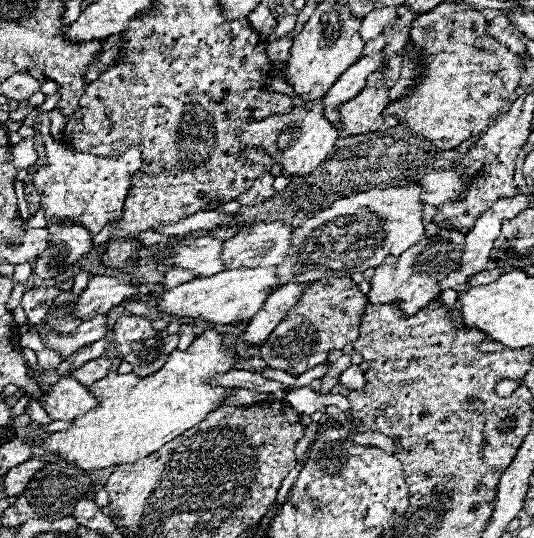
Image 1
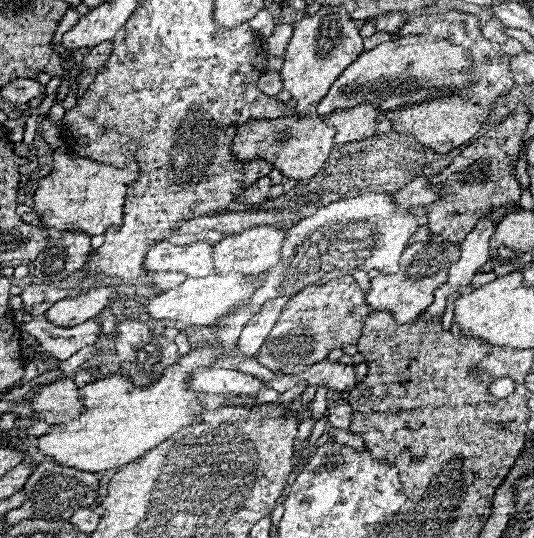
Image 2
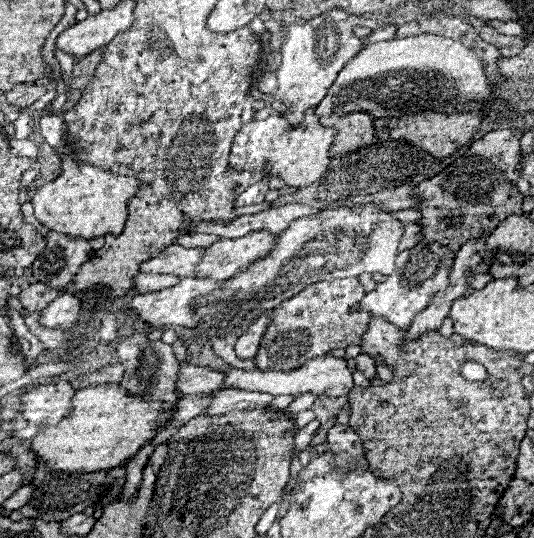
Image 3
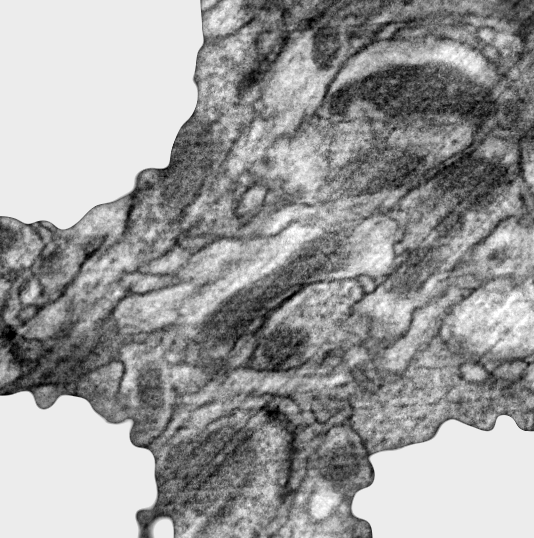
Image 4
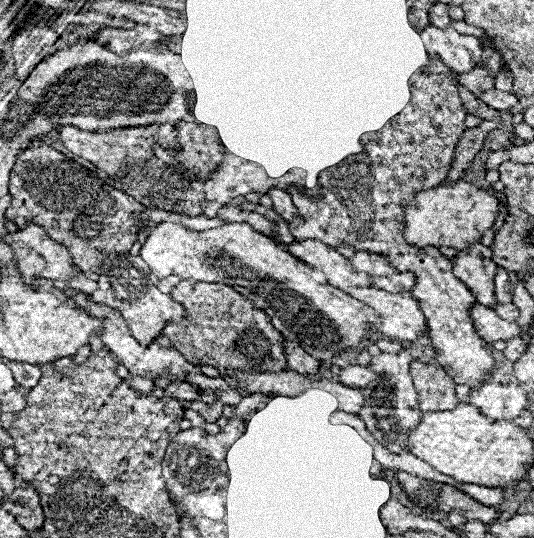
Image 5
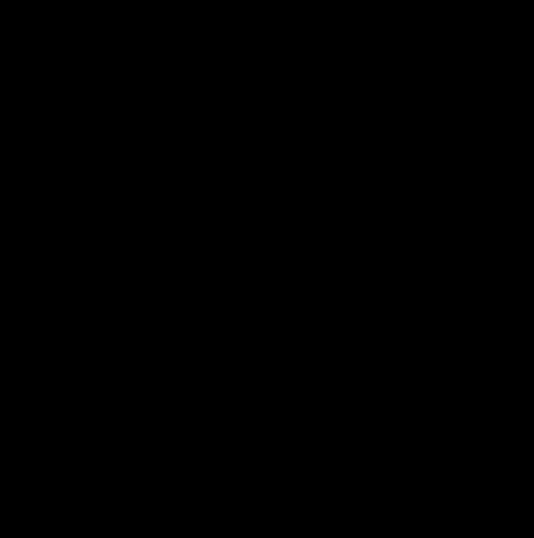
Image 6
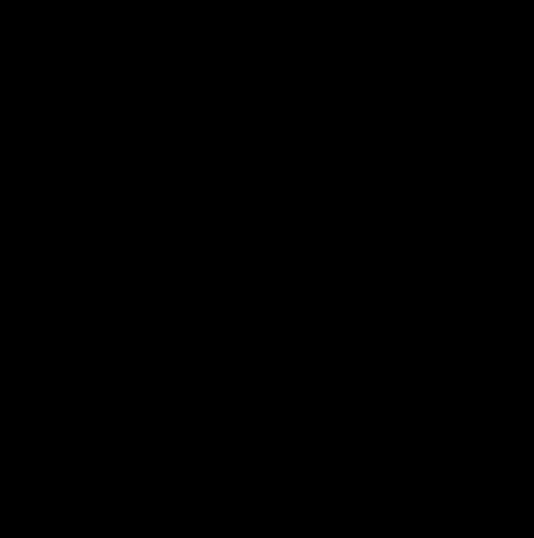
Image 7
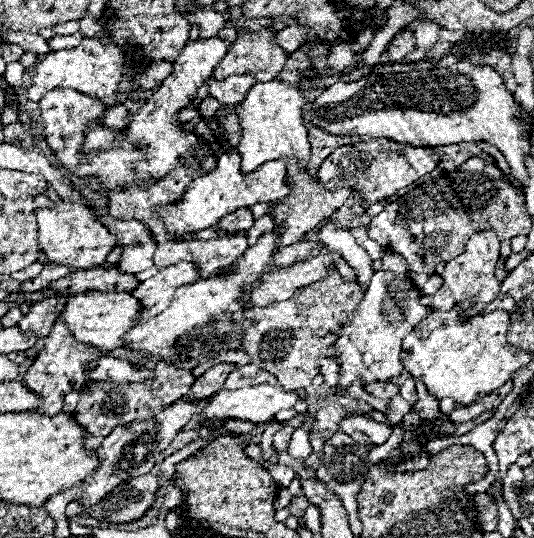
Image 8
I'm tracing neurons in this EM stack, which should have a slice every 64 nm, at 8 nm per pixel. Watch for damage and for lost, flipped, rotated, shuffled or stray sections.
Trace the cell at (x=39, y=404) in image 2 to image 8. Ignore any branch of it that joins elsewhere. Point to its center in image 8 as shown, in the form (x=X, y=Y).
(x=7, y=397)

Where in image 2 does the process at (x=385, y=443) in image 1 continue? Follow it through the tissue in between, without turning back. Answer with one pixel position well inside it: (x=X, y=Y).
(x=341, y=436)

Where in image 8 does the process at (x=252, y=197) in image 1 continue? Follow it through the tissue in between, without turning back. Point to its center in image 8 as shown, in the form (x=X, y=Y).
(x=240, y=222)

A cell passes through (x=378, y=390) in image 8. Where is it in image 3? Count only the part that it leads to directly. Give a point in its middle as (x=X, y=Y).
(x=325, y=377)

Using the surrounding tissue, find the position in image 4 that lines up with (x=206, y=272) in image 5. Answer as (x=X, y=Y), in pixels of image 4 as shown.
(x=327, y=272)

